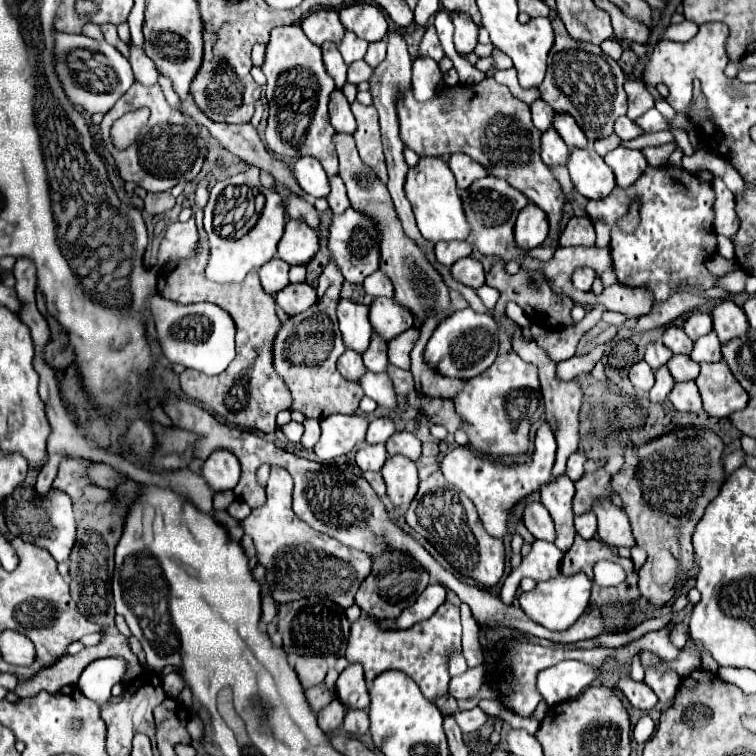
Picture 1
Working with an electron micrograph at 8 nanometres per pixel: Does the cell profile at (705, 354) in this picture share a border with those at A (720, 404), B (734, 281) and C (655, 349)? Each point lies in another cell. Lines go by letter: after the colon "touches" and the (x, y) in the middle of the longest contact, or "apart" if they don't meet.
A: touches (711, 362)
B: apart
C: apart

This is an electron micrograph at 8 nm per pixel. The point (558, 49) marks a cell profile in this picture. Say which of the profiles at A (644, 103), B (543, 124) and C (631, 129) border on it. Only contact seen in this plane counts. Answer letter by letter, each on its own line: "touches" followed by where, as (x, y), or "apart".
A: touches (626, 96)
B: touches (548, 105)
C: touches (615, 120)

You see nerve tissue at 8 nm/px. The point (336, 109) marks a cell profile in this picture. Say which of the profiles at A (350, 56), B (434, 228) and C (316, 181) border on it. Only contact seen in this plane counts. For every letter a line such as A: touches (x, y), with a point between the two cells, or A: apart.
A: apart
B: apart
C: apart

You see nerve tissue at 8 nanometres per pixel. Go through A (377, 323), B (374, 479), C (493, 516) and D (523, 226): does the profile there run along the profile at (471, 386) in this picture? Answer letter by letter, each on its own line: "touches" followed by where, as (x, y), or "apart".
A: apart
B: apart
C: touches (500, 458)
D: apart

